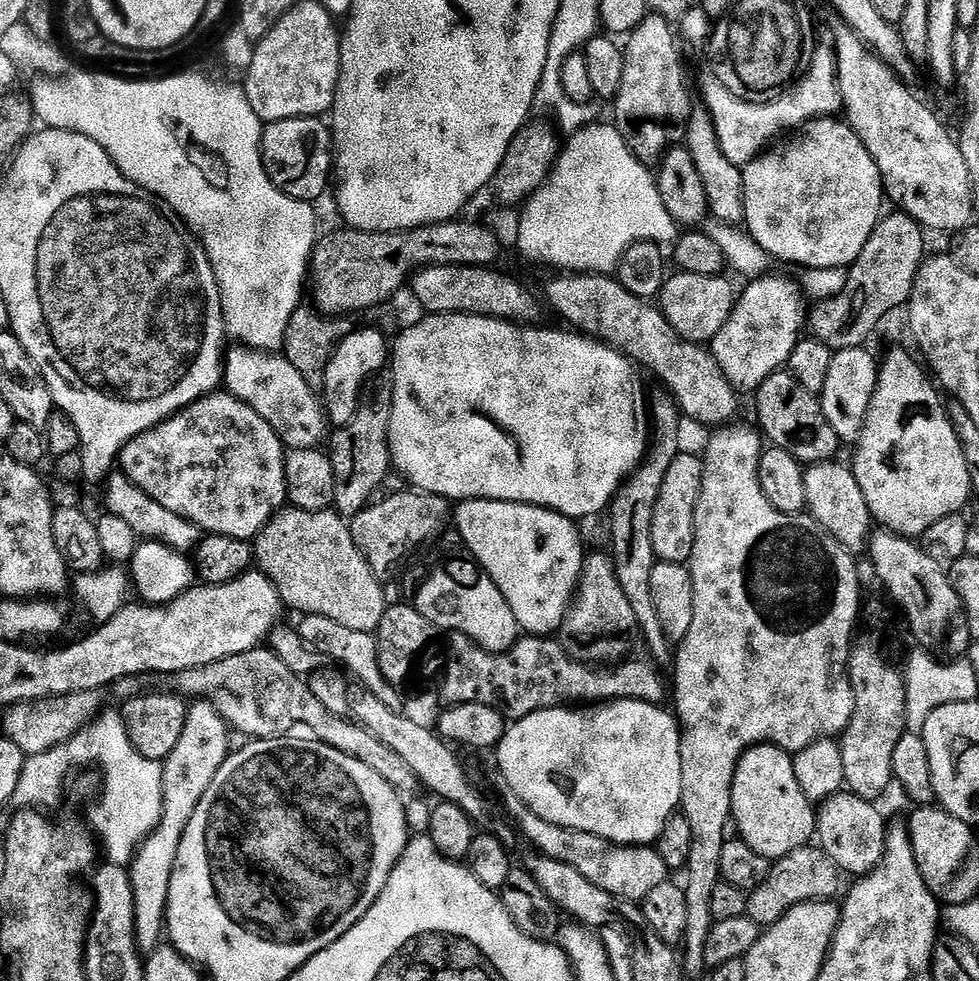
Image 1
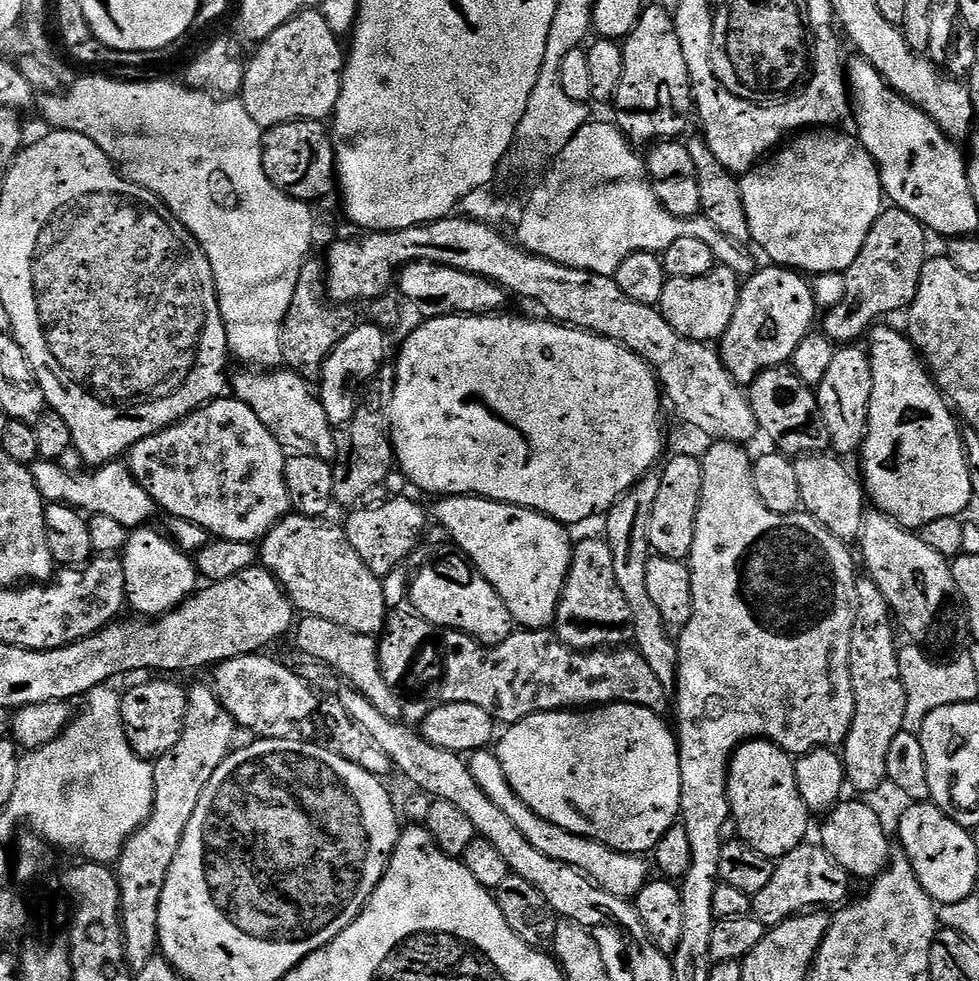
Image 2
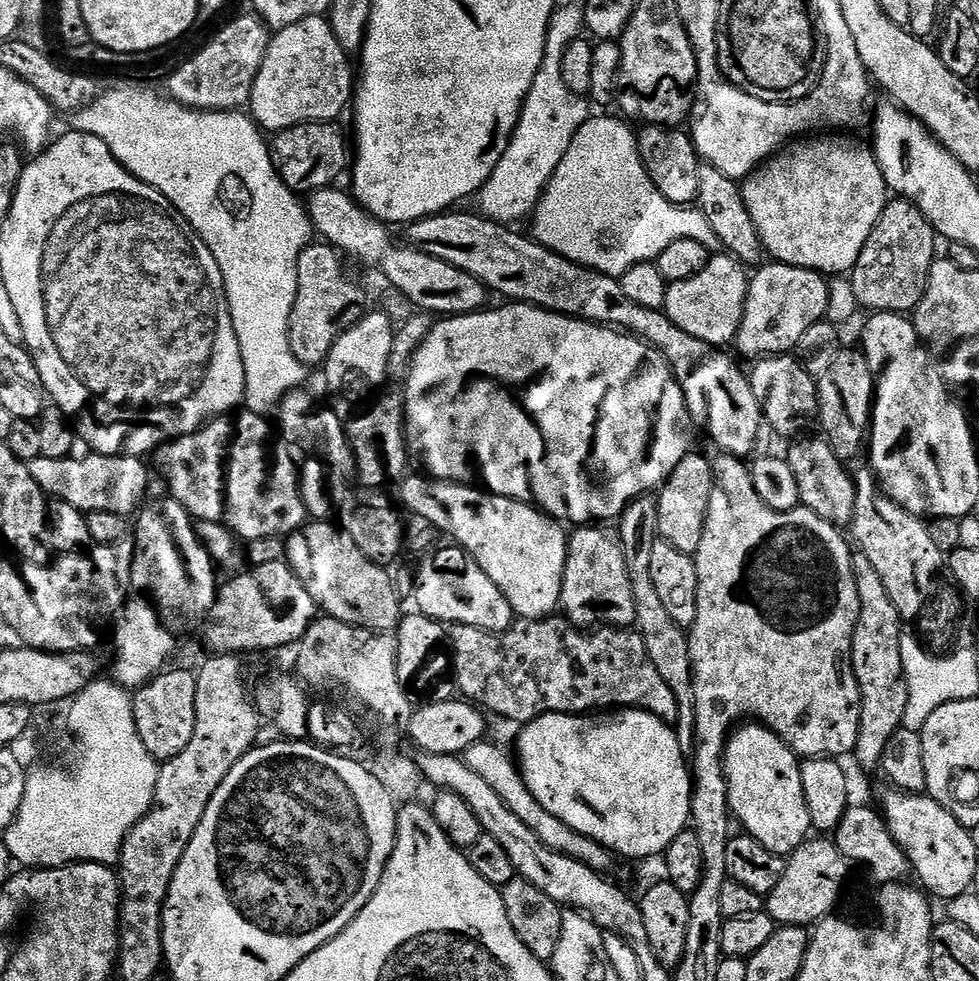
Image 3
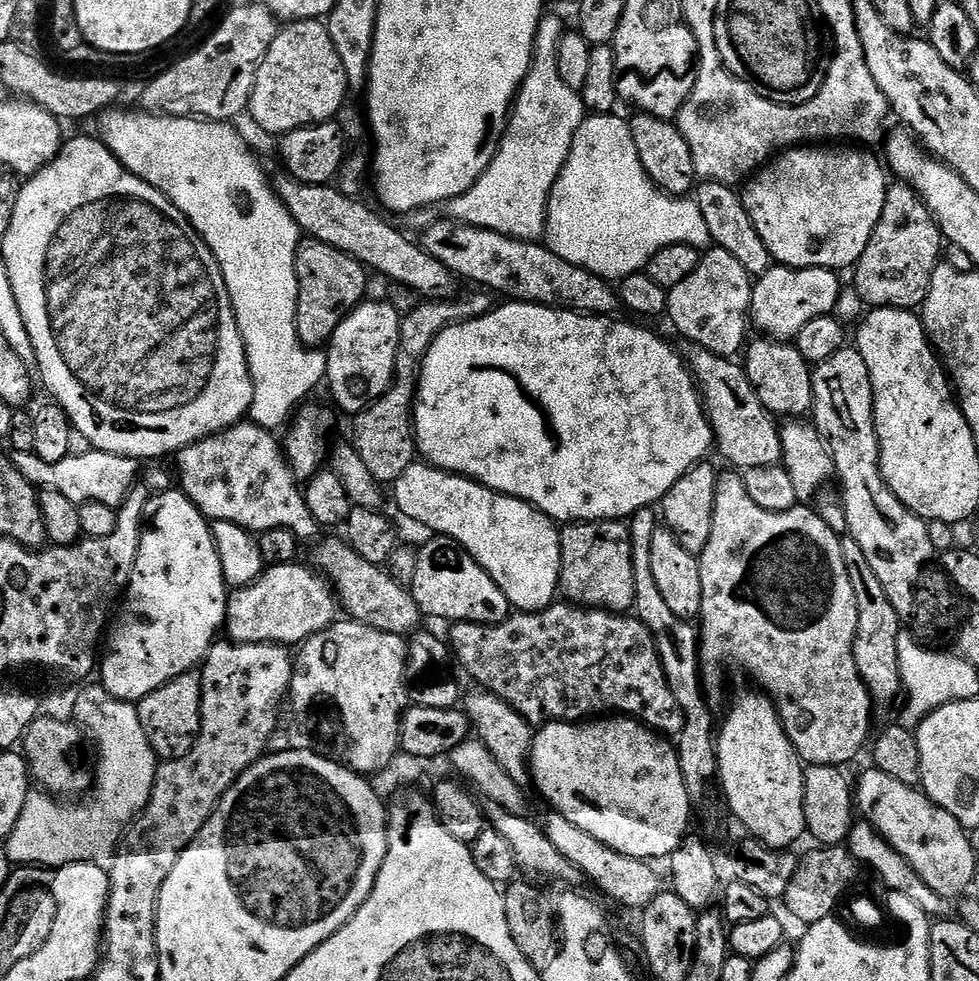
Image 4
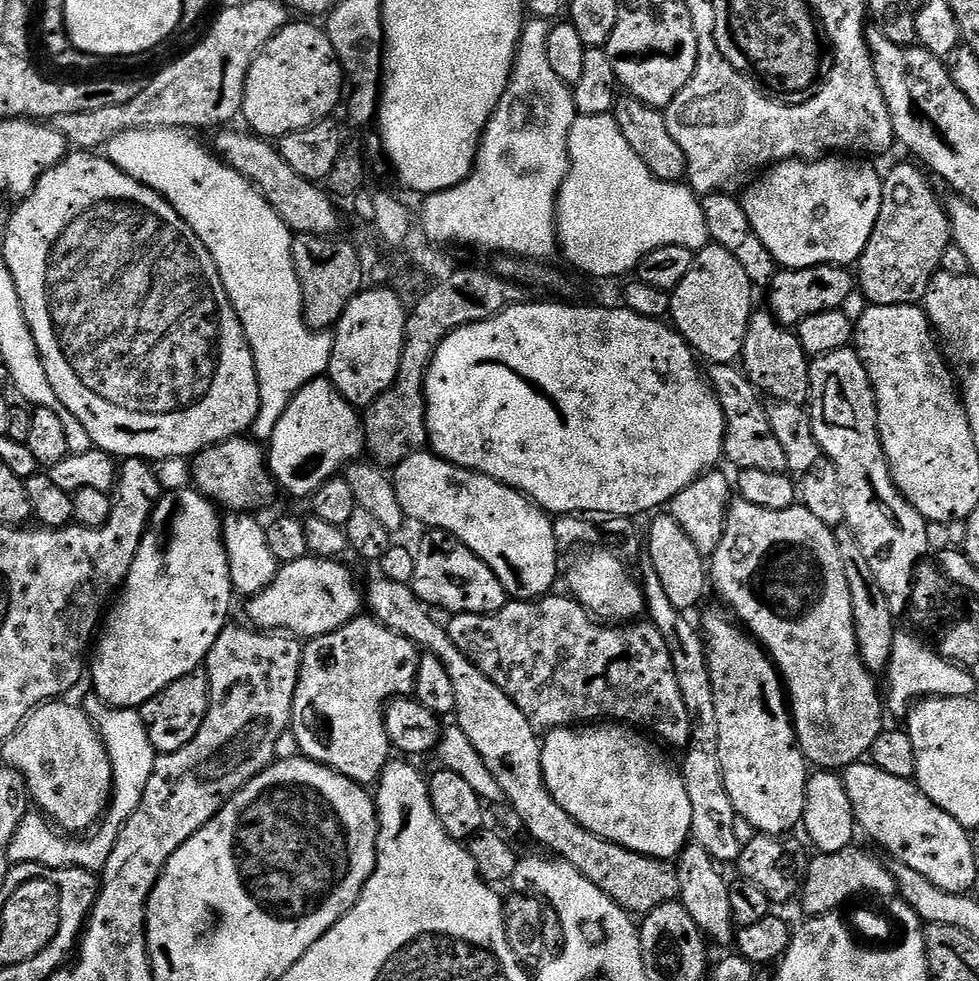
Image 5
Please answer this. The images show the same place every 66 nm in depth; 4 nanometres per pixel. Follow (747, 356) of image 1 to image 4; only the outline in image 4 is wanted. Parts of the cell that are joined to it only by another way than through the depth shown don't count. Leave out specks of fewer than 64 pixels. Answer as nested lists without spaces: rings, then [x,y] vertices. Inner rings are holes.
[[[773,266],[752,285],[751,323],[757,333],[785,342],[795,341],[796,336],[814,318],[835,313],[842,281],[831,268],[786,268]]]

